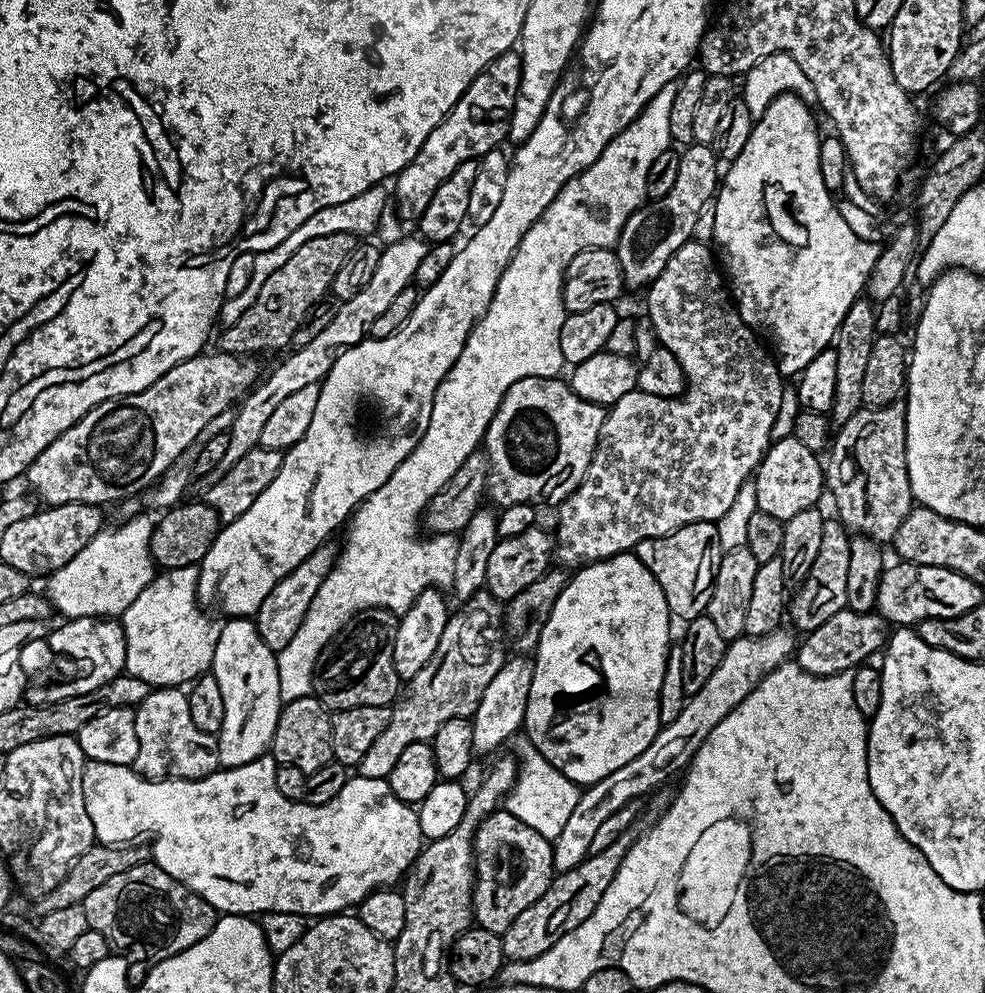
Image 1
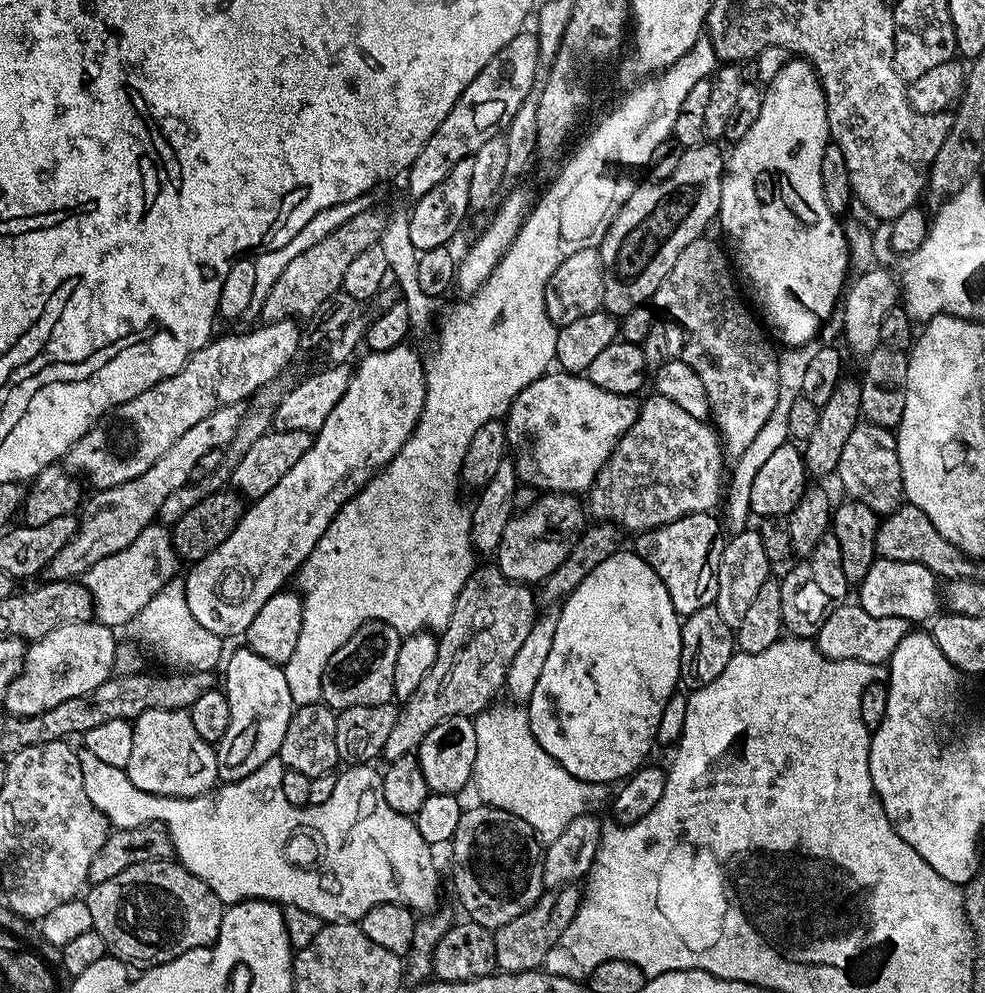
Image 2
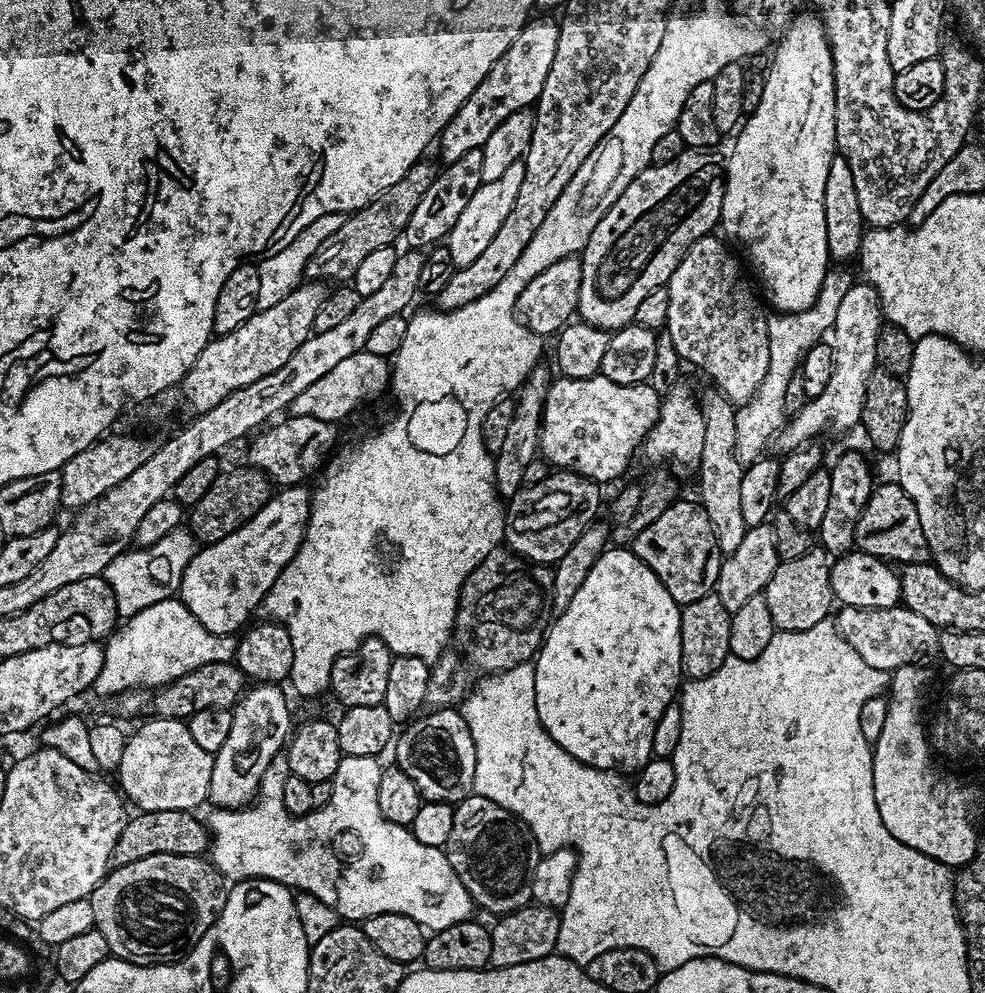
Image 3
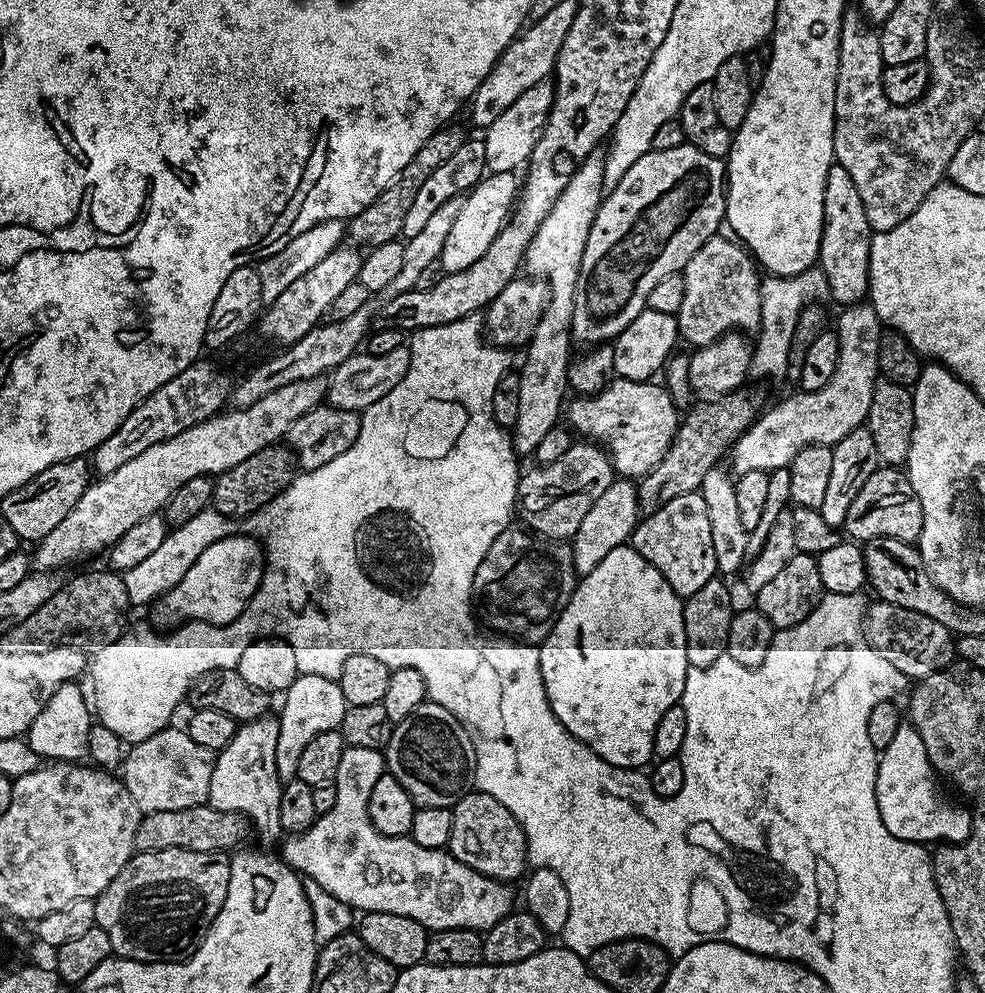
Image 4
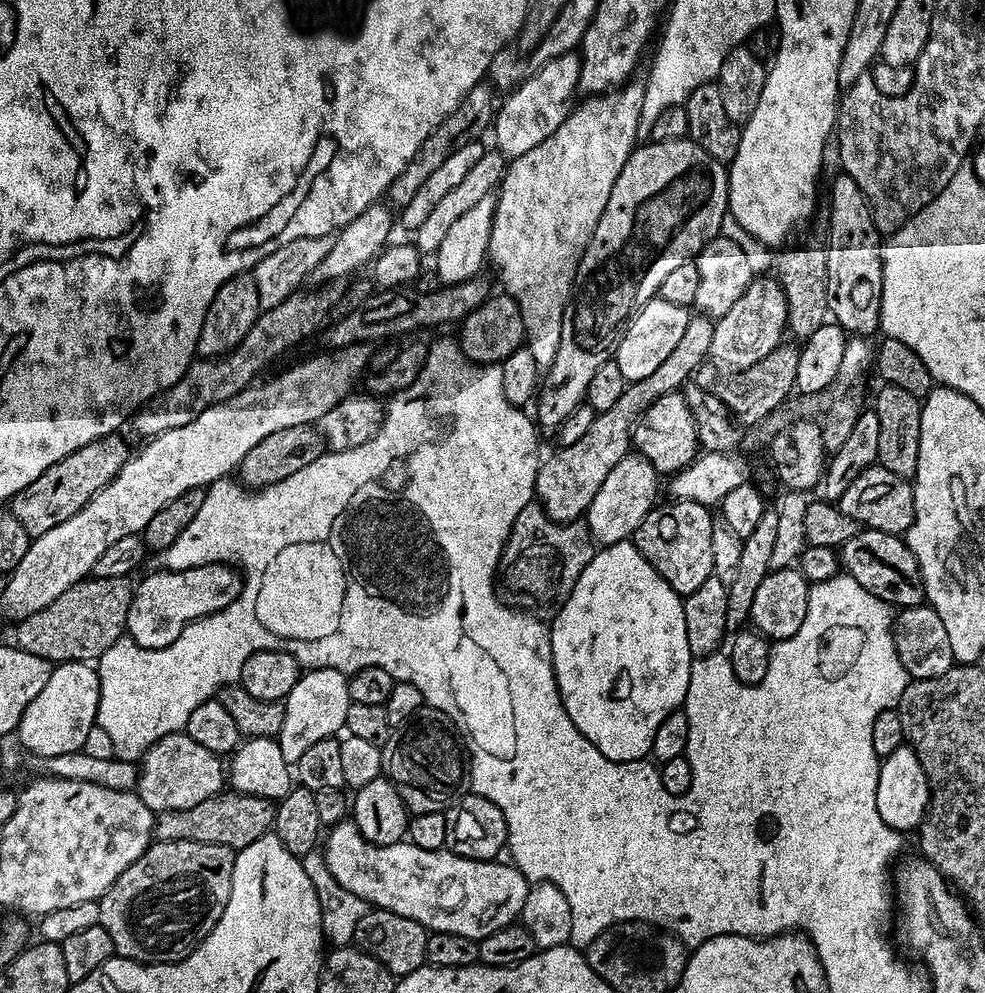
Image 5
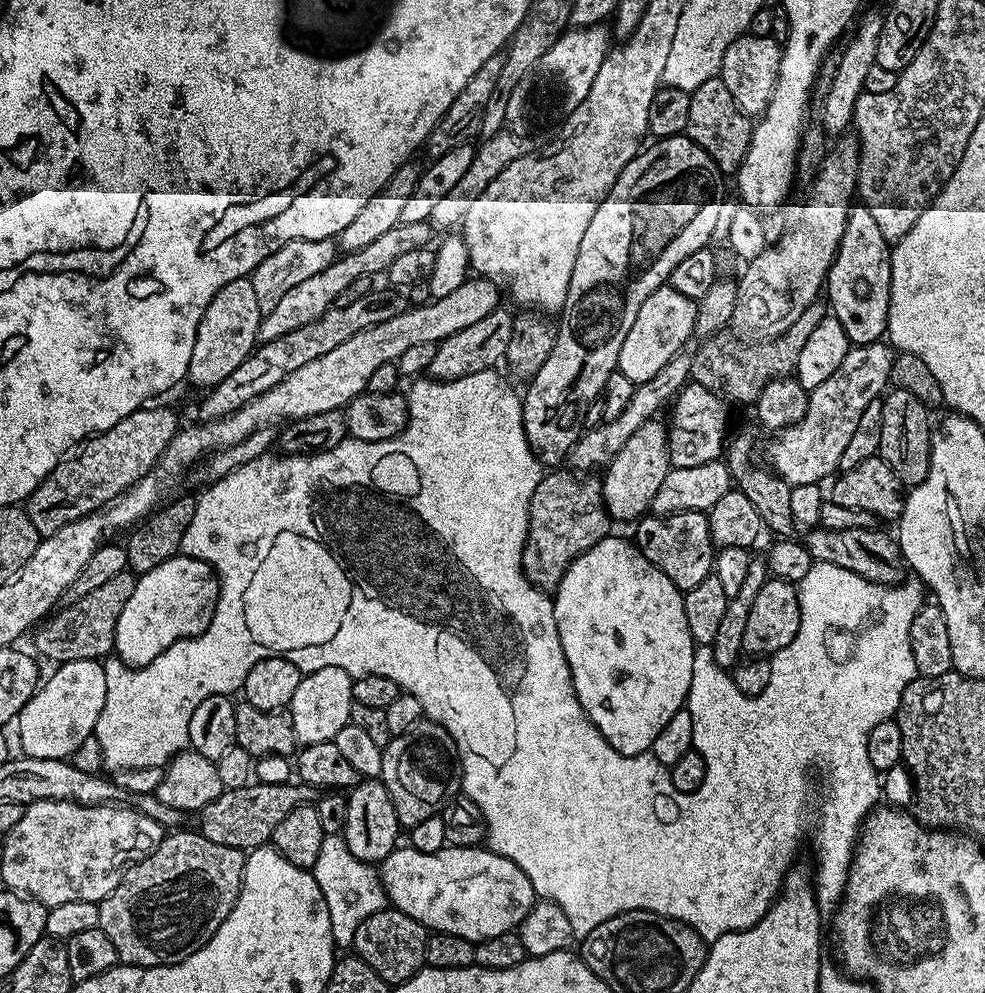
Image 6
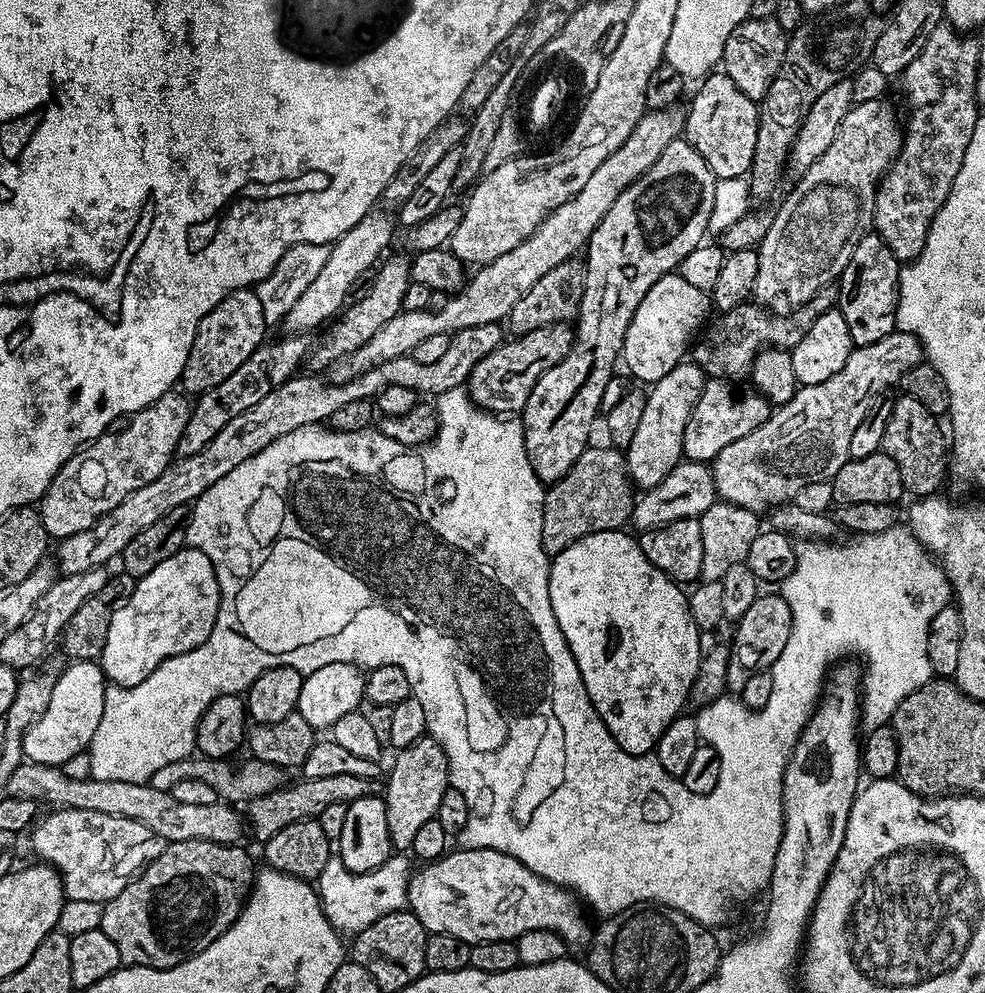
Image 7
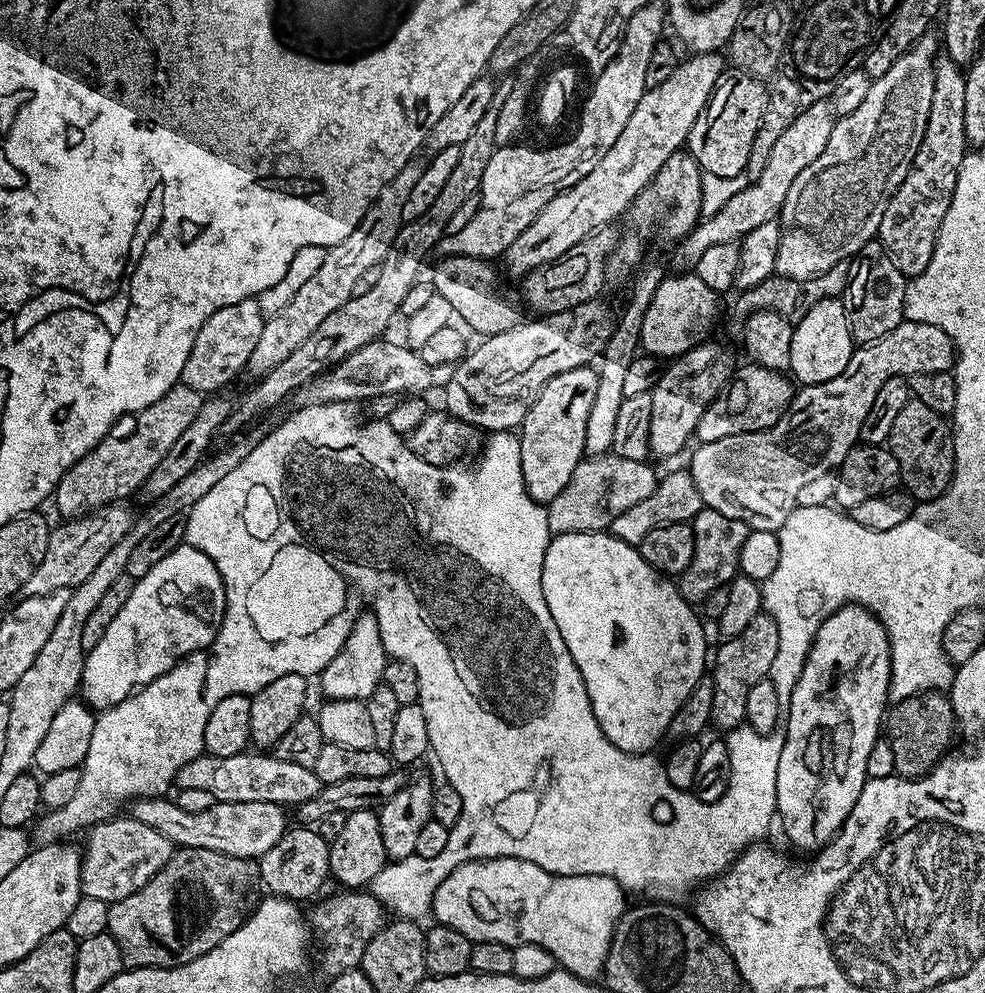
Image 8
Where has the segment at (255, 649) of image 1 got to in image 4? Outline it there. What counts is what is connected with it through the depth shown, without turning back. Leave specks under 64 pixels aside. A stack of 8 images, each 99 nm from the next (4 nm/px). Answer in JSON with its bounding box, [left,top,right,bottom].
[208,715,284,841]

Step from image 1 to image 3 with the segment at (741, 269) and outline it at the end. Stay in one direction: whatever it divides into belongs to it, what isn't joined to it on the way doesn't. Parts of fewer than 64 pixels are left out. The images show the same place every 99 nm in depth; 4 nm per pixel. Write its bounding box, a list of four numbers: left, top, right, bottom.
[720,14,837,313]

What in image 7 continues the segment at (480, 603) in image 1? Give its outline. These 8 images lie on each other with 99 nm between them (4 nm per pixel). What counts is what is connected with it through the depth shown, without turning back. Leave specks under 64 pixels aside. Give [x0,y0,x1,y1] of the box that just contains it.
[542,446,634,554]

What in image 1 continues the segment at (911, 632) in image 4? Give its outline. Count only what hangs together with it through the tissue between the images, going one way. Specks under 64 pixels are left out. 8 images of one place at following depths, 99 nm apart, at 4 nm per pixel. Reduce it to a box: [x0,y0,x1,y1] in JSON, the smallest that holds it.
[794,607,890,676]

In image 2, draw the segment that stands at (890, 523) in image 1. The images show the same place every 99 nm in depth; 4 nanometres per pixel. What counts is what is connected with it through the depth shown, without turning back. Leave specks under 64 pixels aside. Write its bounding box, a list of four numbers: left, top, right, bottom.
[836,422,904,516]

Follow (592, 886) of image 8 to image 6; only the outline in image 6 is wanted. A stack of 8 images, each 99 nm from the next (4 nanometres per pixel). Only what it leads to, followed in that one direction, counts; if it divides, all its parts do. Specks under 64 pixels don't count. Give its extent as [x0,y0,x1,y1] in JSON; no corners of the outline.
[382,846,538,942]

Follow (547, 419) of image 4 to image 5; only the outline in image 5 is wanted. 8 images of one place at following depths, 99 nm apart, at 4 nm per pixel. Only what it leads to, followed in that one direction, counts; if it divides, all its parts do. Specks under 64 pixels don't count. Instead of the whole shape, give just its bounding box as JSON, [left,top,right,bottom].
[487,78,644,370]

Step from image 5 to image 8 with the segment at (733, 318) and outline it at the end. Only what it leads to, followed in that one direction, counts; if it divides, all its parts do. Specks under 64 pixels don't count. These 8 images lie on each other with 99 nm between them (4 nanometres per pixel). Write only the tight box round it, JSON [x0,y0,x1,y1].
[776,33,940,280]

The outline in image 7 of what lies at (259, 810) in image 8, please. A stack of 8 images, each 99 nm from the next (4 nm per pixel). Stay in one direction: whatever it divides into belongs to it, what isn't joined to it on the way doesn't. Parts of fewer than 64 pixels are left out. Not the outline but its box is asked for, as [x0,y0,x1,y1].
[2,762,246,845]

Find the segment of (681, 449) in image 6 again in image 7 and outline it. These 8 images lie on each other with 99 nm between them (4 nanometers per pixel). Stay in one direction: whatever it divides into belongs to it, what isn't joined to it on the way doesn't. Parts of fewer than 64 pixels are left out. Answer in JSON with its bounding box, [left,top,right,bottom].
[684,379,770,462]

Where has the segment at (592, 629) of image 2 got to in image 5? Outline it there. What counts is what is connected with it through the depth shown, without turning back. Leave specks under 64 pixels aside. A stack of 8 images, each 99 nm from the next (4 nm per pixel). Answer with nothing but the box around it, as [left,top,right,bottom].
[550,539,694,764]

